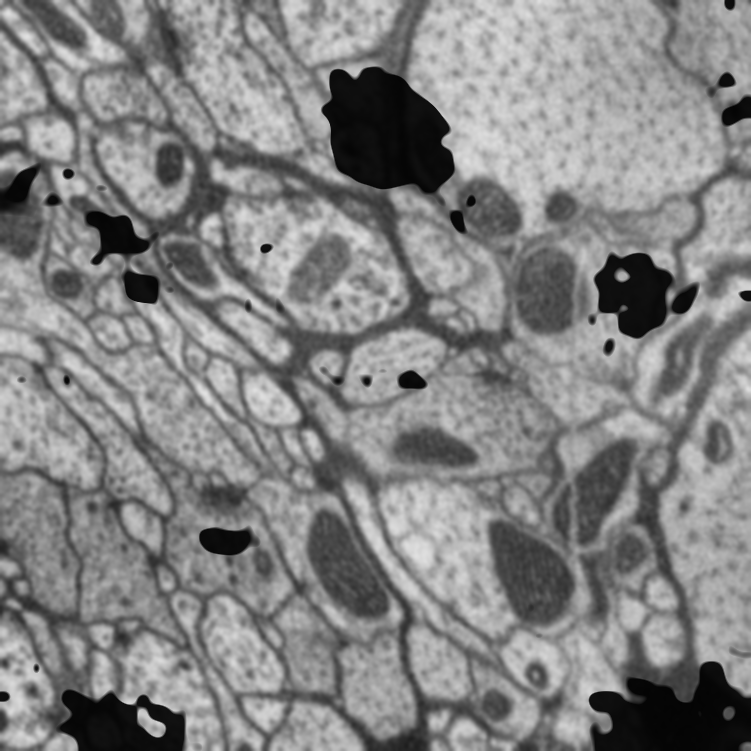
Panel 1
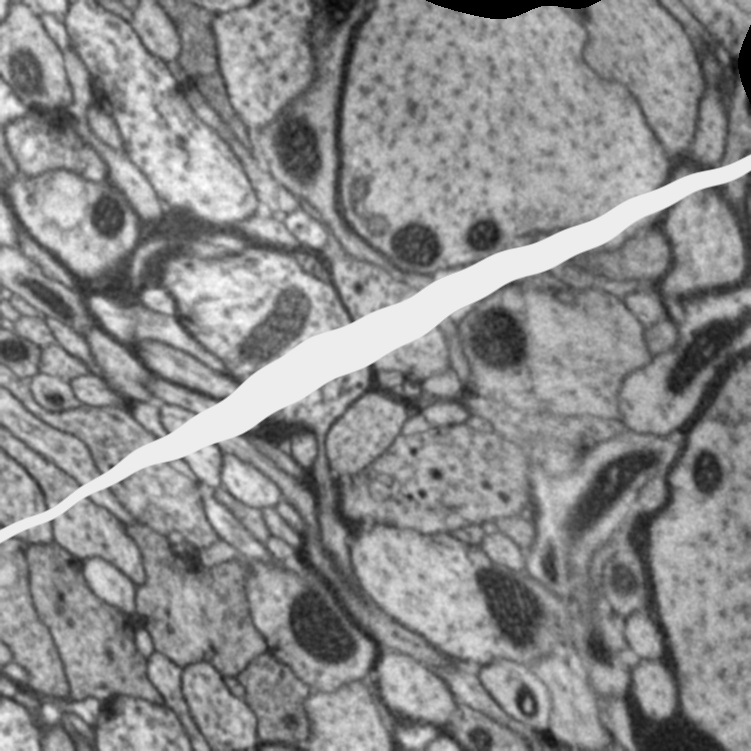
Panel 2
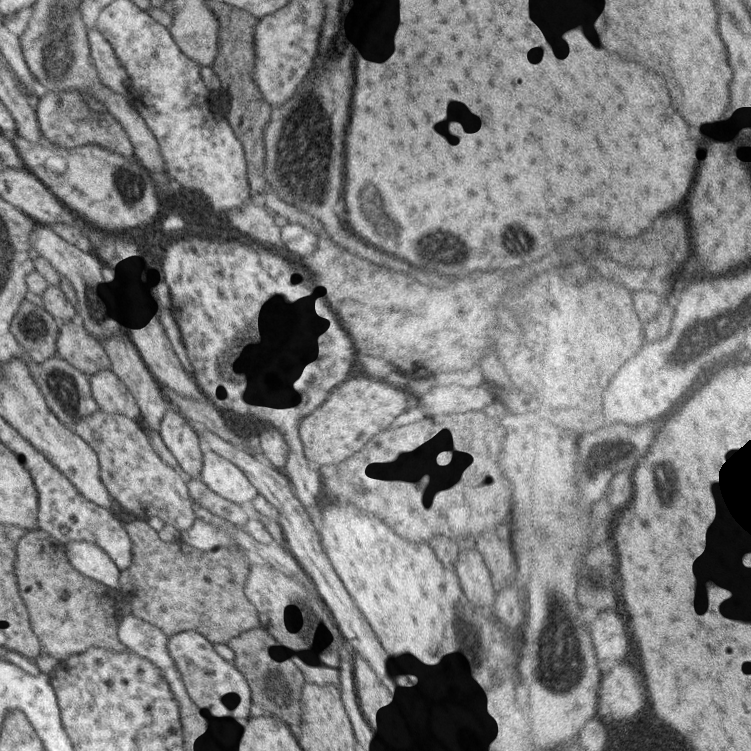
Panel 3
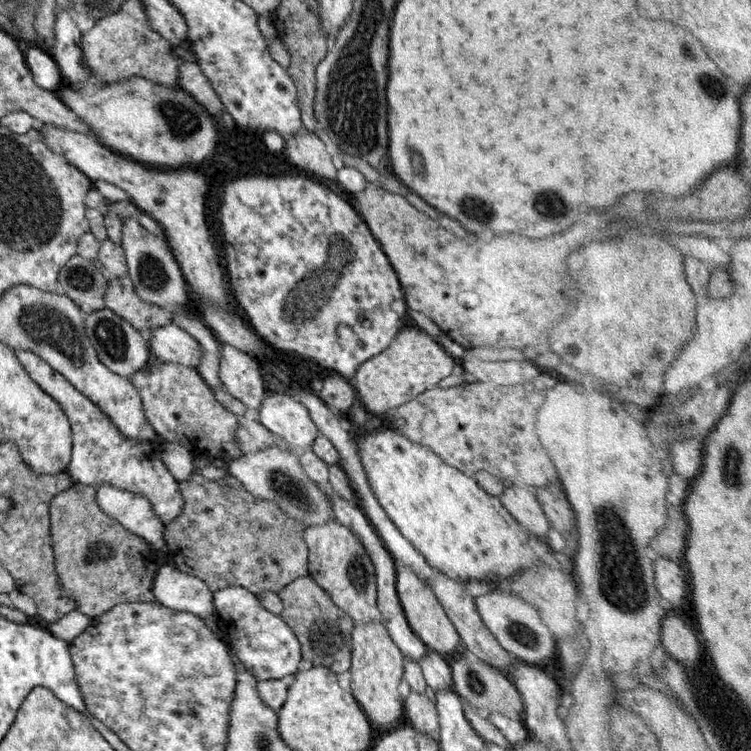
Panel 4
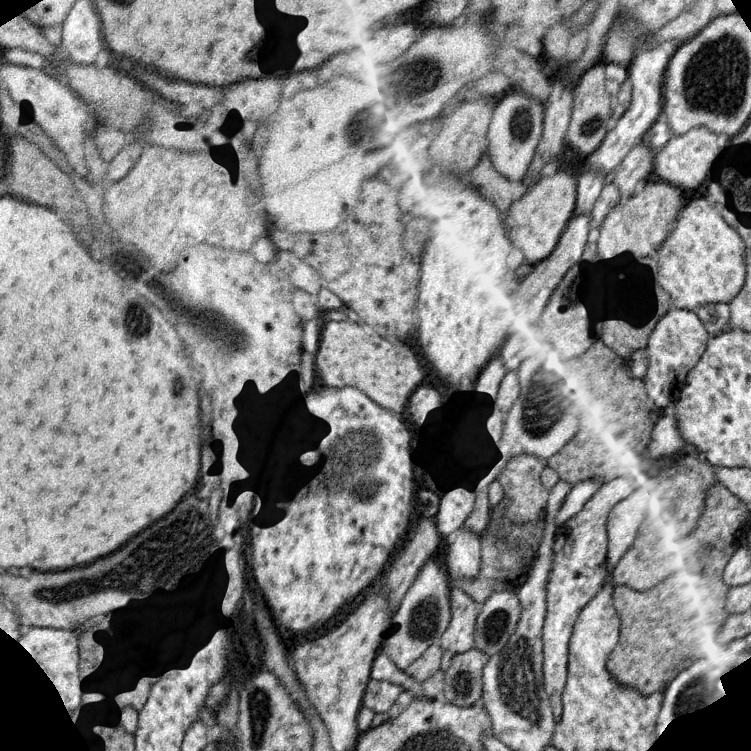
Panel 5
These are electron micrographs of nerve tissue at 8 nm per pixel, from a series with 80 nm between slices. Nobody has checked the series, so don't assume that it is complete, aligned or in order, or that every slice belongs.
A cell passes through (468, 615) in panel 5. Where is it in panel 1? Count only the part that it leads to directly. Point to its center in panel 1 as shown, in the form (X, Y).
(110, 296)

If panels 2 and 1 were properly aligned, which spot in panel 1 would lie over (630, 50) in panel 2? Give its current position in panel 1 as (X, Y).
(707, 37)

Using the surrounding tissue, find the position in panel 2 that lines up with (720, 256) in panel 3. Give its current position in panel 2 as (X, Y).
(713, 262)

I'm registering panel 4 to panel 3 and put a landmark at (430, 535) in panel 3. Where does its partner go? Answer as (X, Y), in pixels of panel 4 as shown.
(479, 472)

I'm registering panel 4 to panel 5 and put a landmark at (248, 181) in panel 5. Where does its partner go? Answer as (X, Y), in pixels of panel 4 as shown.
(614, 387)

